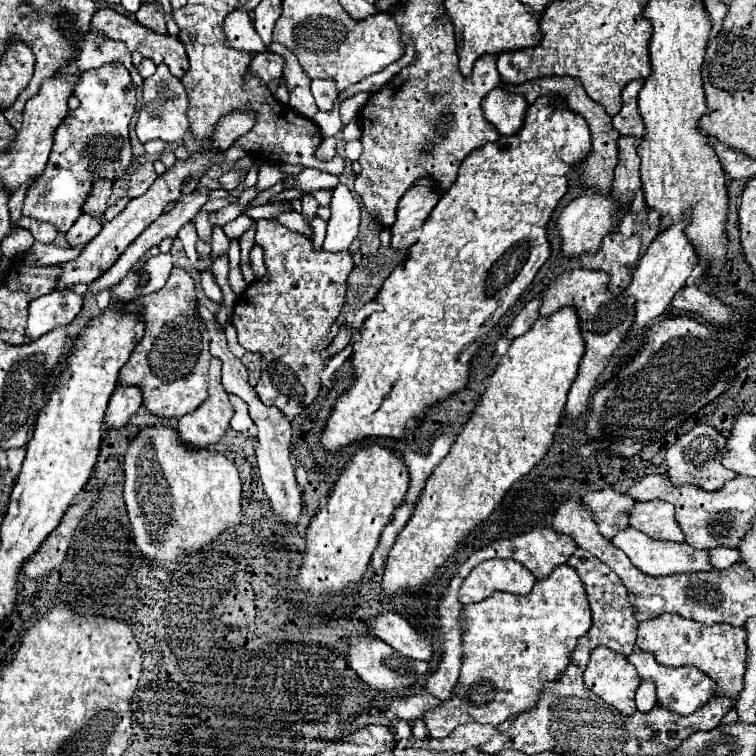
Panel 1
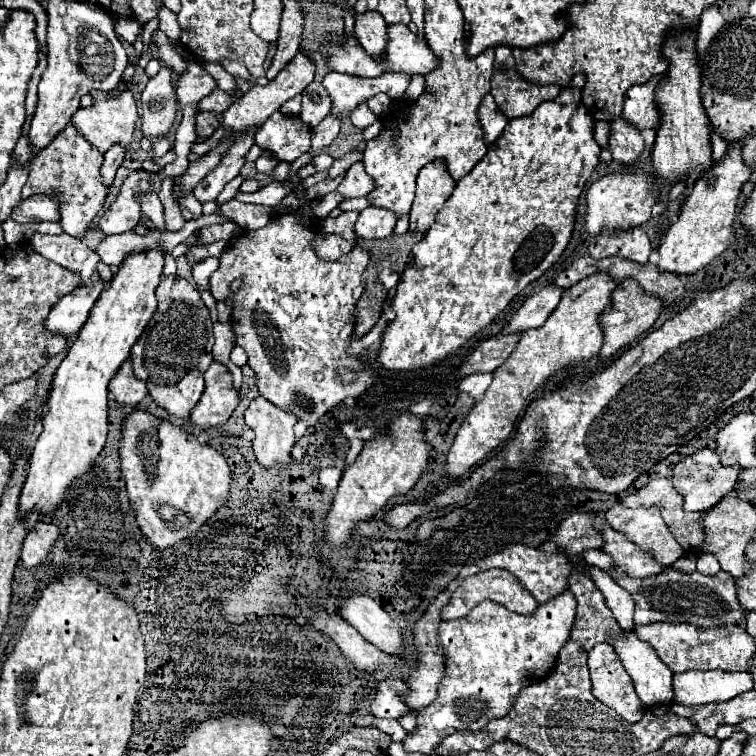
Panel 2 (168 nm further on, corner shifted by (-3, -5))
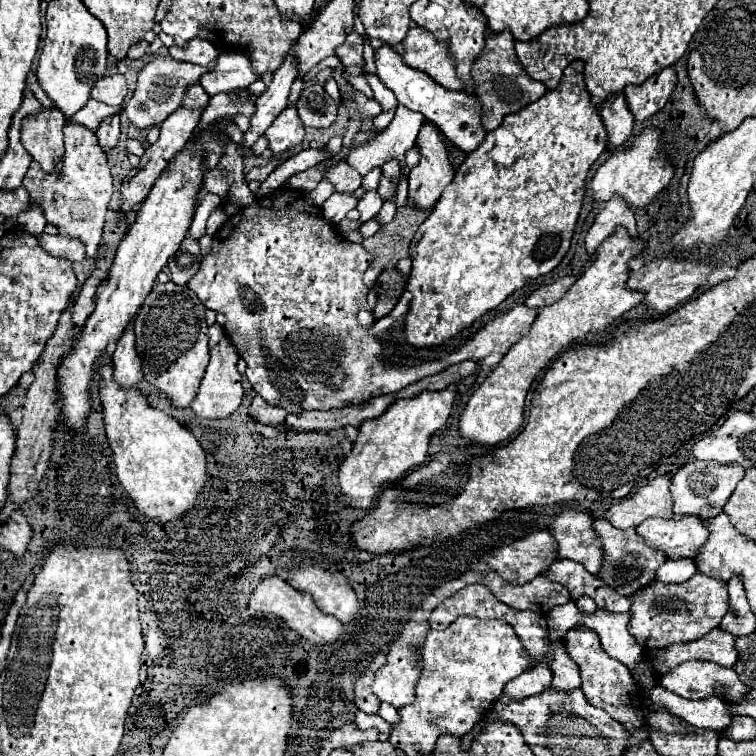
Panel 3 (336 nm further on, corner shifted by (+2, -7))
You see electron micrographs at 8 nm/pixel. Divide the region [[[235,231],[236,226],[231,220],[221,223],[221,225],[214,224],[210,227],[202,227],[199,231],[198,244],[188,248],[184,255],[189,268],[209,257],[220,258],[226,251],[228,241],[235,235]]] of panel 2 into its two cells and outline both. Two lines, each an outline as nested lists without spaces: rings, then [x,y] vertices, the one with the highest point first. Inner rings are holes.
[[[228,220],[221,223],[221,225],[214,224],[210,227],[202,227],[199,231],[198,244],[214,243],[217,240],[229,241],[235,235],[236,226]]]
[[[217,240],[214,243],[195,244],[193,247],[188,248],[188,251],[186,251],[184,257],[186,257],[189,268],[192,268],[195,263],[199,263],[206,258],[220,258],[223,252],[226,251],[227,246],[228,241],[222,240]]]

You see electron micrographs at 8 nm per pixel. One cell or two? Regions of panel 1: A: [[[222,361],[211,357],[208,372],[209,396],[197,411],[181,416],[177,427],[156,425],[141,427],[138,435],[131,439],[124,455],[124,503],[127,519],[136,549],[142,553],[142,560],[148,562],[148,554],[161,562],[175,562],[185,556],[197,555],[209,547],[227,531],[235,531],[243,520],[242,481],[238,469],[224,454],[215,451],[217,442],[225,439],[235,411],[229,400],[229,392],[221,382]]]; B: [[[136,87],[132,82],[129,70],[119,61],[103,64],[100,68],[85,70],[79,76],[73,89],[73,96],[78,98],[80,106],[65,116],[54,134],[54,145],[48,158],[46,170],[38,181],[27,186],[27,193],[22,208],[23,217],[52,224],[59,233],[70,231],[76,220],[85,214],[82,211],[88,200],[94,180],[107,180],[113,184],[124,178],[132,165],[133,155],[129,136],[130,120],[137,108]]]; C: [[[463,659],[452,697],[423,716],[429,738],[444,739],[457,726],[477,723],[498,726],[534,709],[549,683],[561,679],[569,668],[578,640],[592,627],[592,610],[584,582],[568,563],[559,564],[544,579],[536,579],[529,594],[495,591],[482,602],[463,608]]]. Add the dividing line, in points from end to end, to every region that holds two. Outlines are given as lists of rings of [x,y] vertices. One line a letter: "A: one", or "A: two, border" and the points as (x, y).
A: two, border (176, 429), (179, 438), (188, 447), (194, 450), (213, 449)
B: one
C: one

